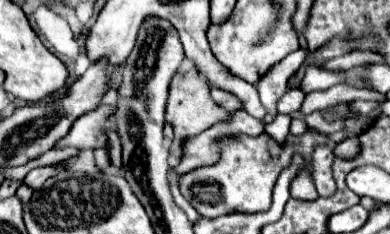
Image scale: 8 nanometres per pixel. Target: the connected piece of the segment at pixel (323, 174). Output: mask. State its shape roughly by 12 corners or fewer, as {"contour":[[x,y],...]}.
{"contour":[[316,146],[312,178],[320,197],[336,190],[332,148]]}

